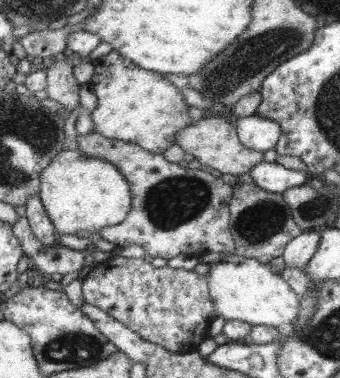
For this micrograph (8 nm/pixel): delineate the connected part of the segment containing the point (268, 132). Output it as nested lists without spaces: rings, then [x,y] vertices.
[[[256,114],[239,117],[238,134],[246,147],[258,152],[266,152],[275,147],[281,135],[280,125]]]

